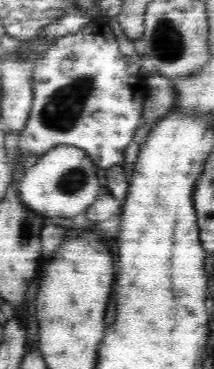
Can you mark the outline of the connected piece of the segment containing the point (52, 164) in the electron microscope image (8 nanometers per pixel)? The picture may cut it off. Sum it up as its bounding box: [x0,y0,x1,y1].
[16,145,105,217]

